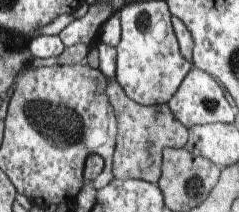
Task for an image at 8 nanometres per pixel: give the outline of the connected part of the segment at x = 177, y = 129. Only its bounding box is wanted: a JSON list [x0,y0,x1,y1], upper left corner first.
[106,79,188,185]

